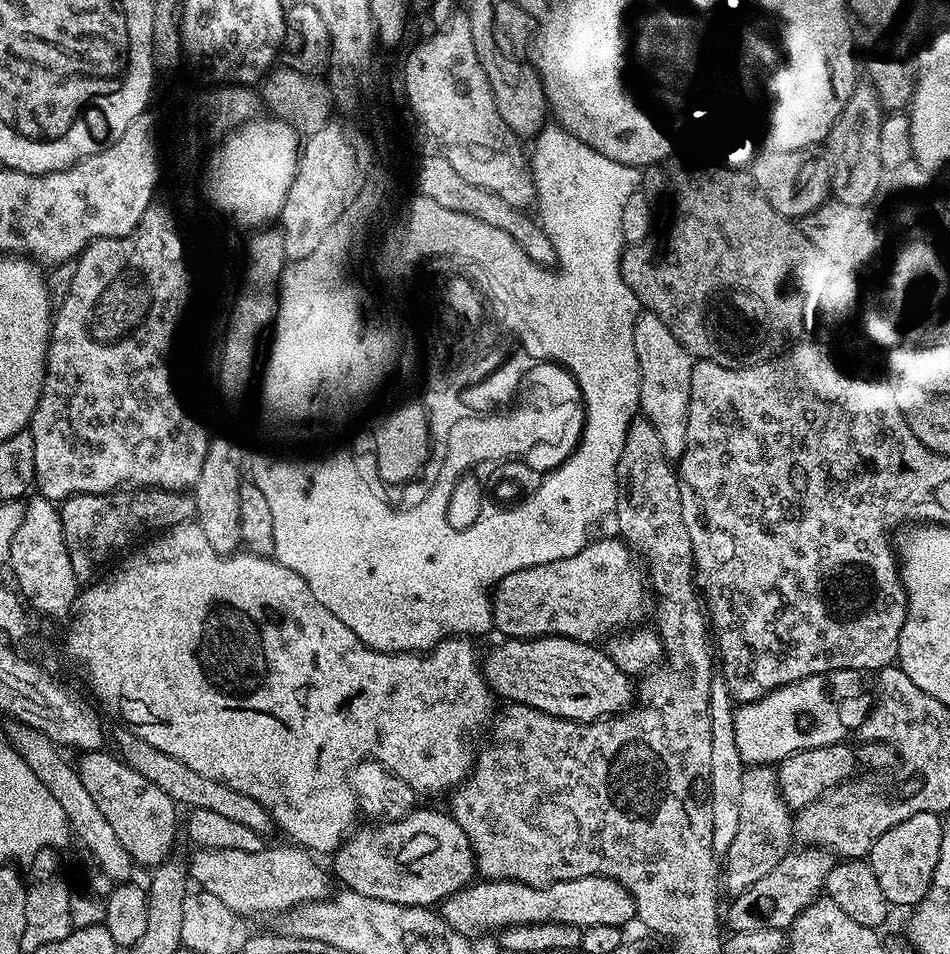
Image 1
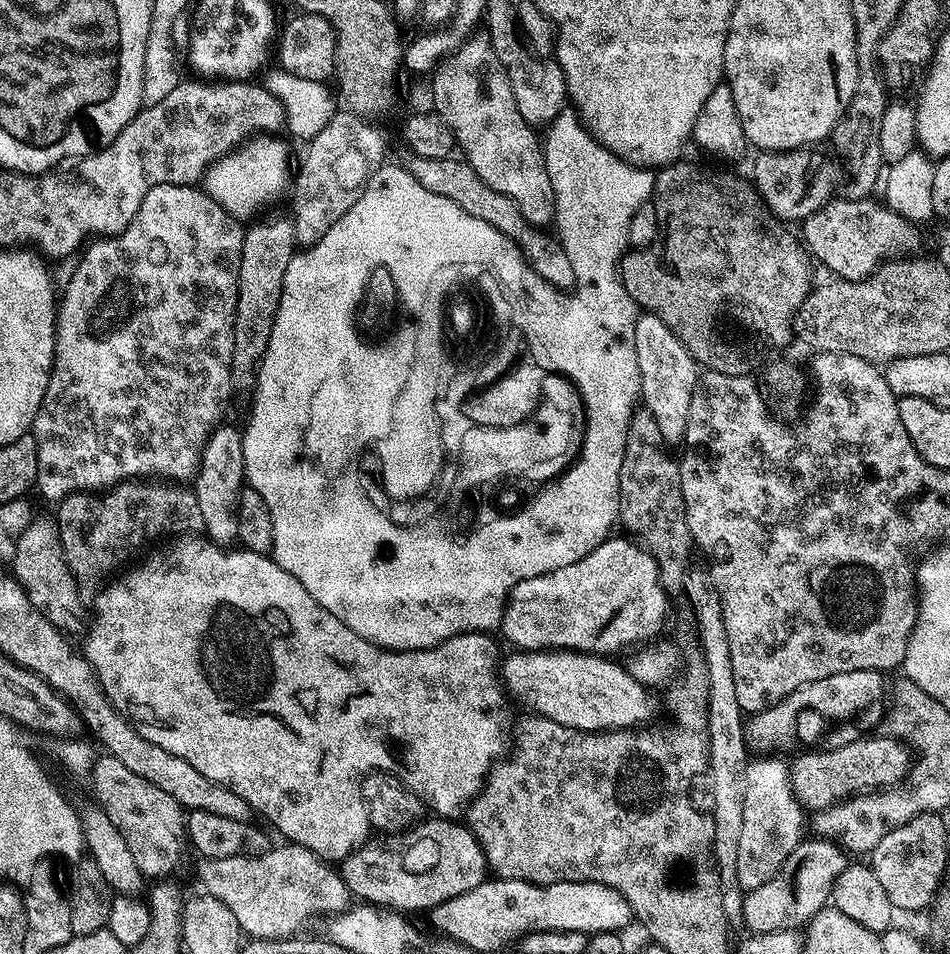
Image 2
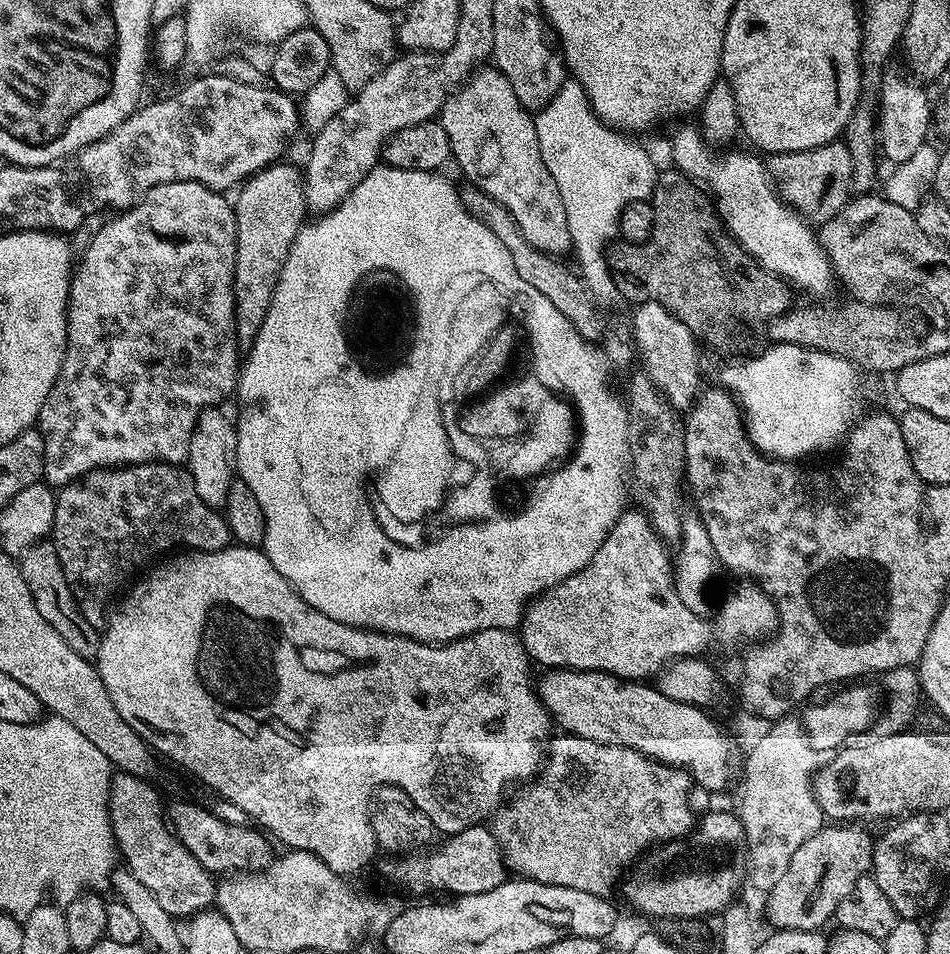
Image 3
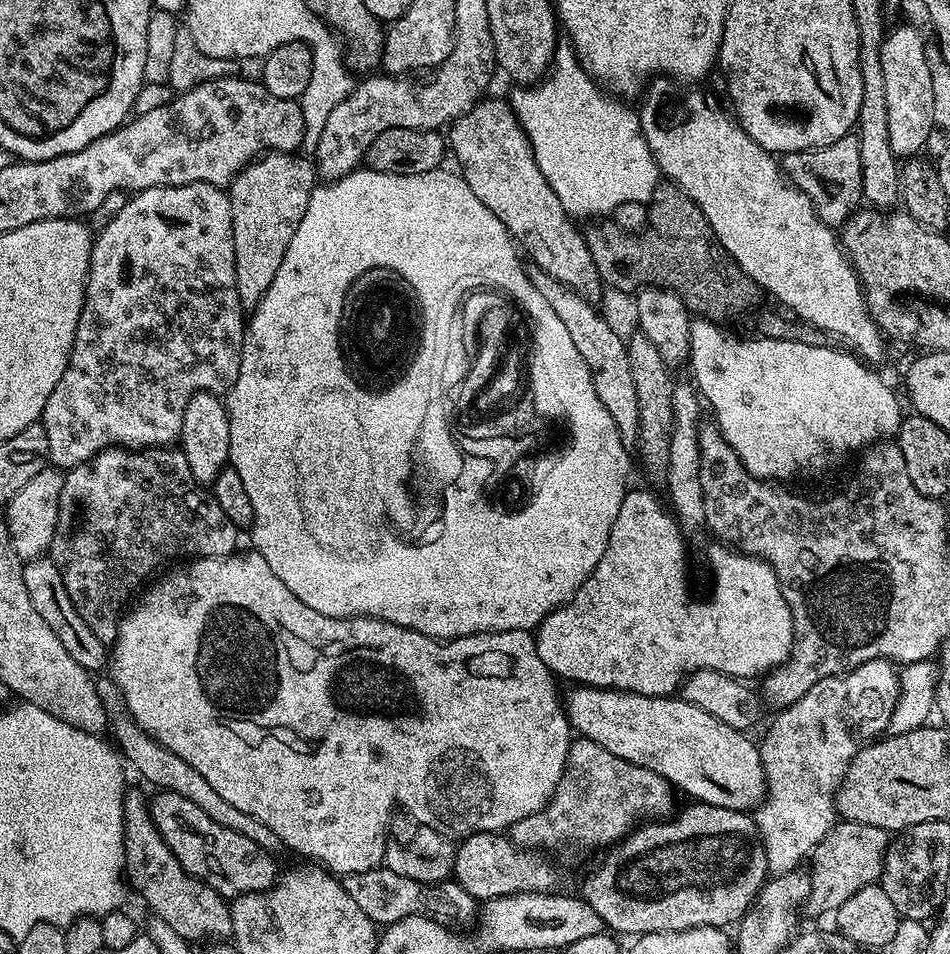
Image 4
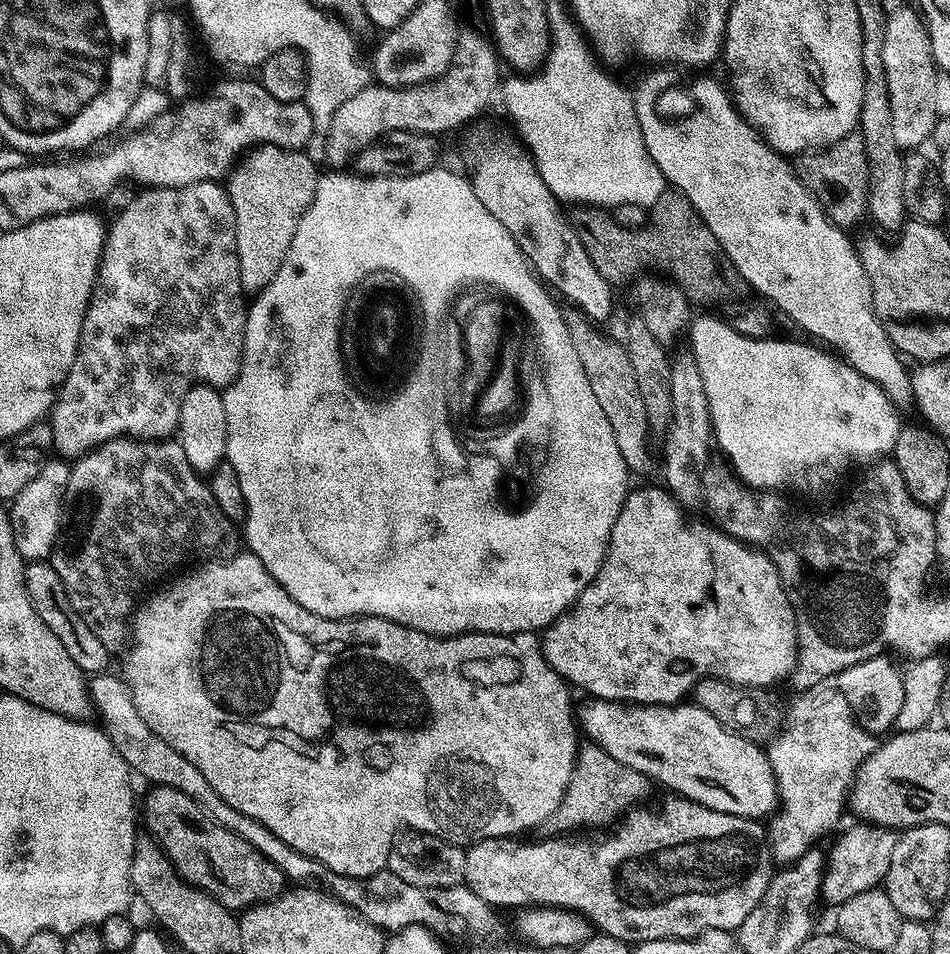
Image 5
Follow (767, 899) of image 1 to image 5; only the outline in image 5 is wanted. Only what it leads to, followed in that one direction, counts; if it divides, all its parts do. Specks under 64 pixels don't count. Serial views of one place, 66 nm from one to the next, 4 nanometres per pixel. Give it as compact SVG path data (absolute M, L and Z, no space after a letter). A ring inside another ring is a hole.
M856 822L853 828L848 829L836 842L832 848L832 853L828 856L828 870L822 874L822 894L823 897L838 906L844 900L854 898L854 894L862 894L871 888L881 887L886 870L890 866L890 854L894 854L894 842L897 833L890 828L883 828L867 822Z

